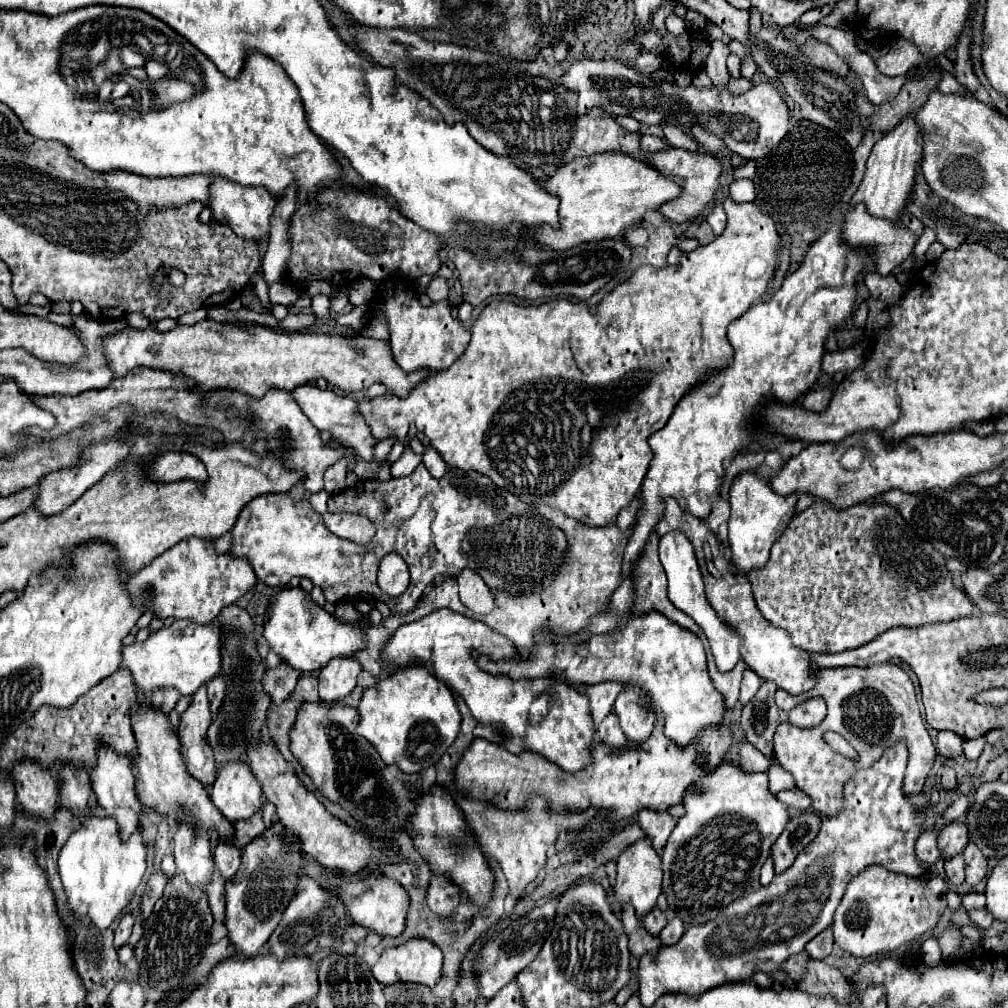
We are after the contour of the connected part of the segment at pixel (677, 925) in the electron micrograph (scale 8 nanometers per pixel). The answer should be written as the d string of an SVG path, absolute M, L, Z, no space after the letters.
M671 918L669 922L667 922L667 926L661 930L661 934L659 934L659 938L661 938L661 942L663 944L677 944L679 940L681 940L681 936L685 934L685 928L683 928L683 922L681 920L677 920L677 918Z

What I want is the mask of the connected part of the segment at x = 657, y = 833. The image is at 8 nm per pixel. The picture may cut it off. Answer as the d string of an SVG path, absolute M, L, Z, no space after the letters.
M639 812L637 820L643 832L651 838L653 848L661 852L671 830L675 828L675 820L667 812Z

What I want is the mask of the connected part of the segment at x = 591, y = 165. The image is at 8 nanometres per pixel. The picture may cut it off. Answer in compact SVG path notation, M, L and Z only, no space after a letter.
M621 152L577 158L557 168L557 172L545 182L545 188L561 198L561 228L557 232L553 232L553 228L545 228L545 232L541 232L541 244L553 250L565 250L593 240L621 238L627 230L639 226L649 210L657 210L667 200L681 196L681 186L677 182L665 178L651 164Z

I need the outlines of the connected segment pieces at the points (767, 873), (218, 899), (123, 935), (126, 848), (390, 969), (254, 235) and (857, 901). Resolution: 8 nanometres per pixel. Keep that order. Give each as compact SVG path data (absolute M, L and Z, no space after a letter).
M768 857L760 871L760 883L762 886L767 886L775 877L774 865L771 857Z
M213 872L213 884L207 892L209 898L209 908L213 914L215 922L223 922L225 920L225 880L221 880L219 872Z
M125 914L115 930L115 948L121 948L123 944L129 942L131 928L133 928L133 914Z
M87 816L85 822L81 824L81 828L77 832L73 832L73 836L67 838L65 846L59 852L59 876L63 882L63 890L65 890L67 906L69 906L71 914L77 916L79 920L89 920L99 932L107 930L111 926L111 922L119 916L119 912L131 902L135 888L139 886L139 882L145 874L145 854L147 854L147 848L141 840L141 830L137 830L137 834L133 834L127 842L121 842L117 824L113 820L109 820L107 816L103 816L103 818Z
M415 936L401 946L385 948L379 962L371 968L381 984L417 982L433 988L441 980L443 954L429 938Z
M213 180L213 200L209 202L209 208L213 216L227 224L239 238L245 240L257 240L265 242L271 232L271 216L275 210L275 198L265 192L261 186L249 186L241 188L241 184L229 184L229 180Z
M867 868L857 874L845 890L833 918L835 944L853 956L877 956L901 948L935 928L947 910L949 884L933 872L917 878L887 872L885 868Z

